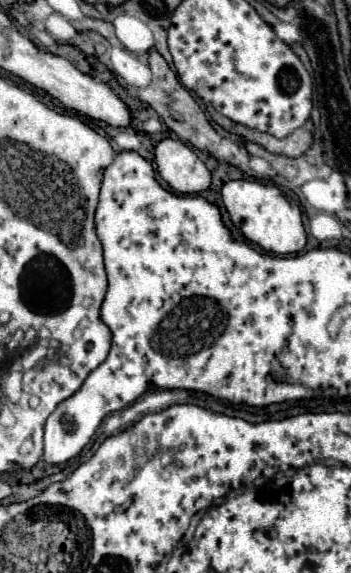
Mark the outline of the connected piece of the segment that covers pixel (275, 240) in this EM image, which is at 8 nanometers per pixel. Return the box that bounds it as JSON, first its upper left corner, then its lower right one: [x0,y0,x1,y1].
[222,180,306,254]

